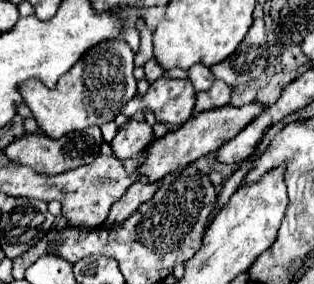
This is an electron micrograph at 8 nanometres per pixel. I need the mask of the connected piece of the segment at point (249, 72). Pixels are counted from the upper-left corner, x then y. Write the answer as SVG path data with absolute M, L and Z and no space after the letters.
M256 18L250 26L246 38L236 48L234 54L230 54L222 64L212 66L214 78L224 80L230 86L240 86L250 82L252 78L258 78L264 74L266 60L268 60L268 44L266 44L266 32L264 32L264 20Z

